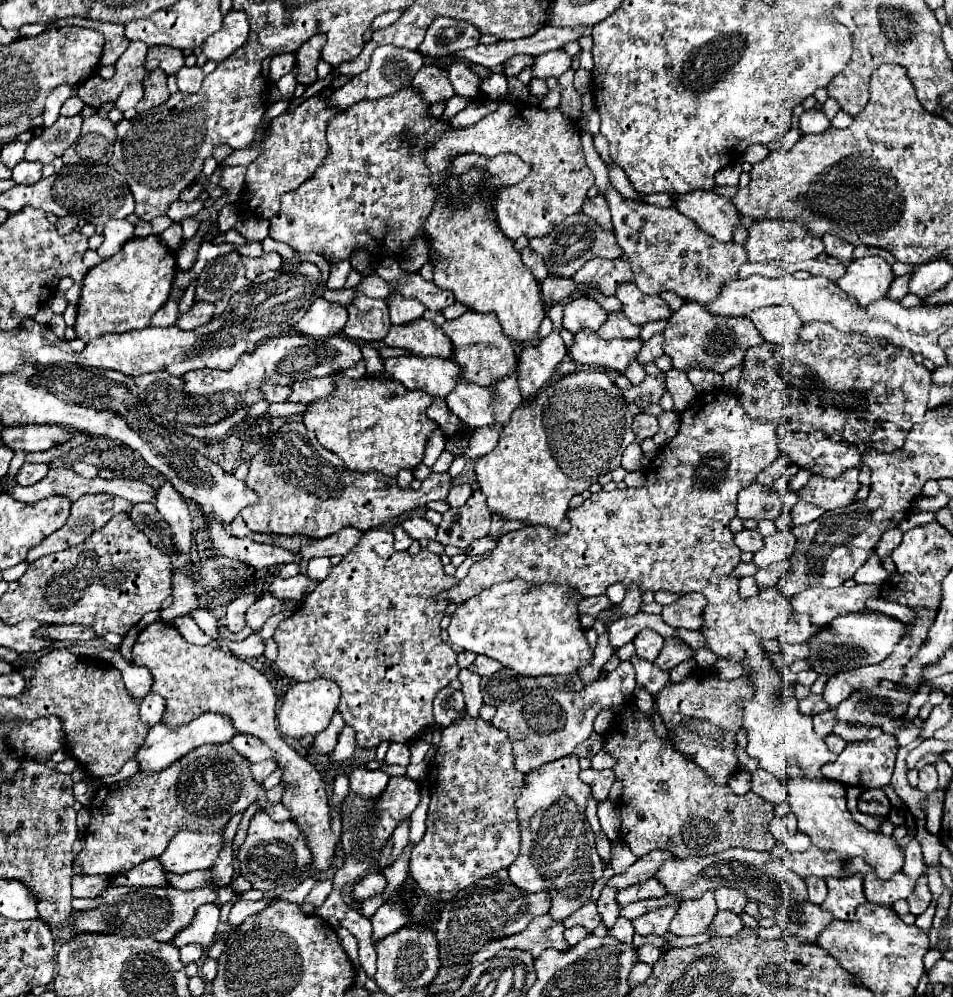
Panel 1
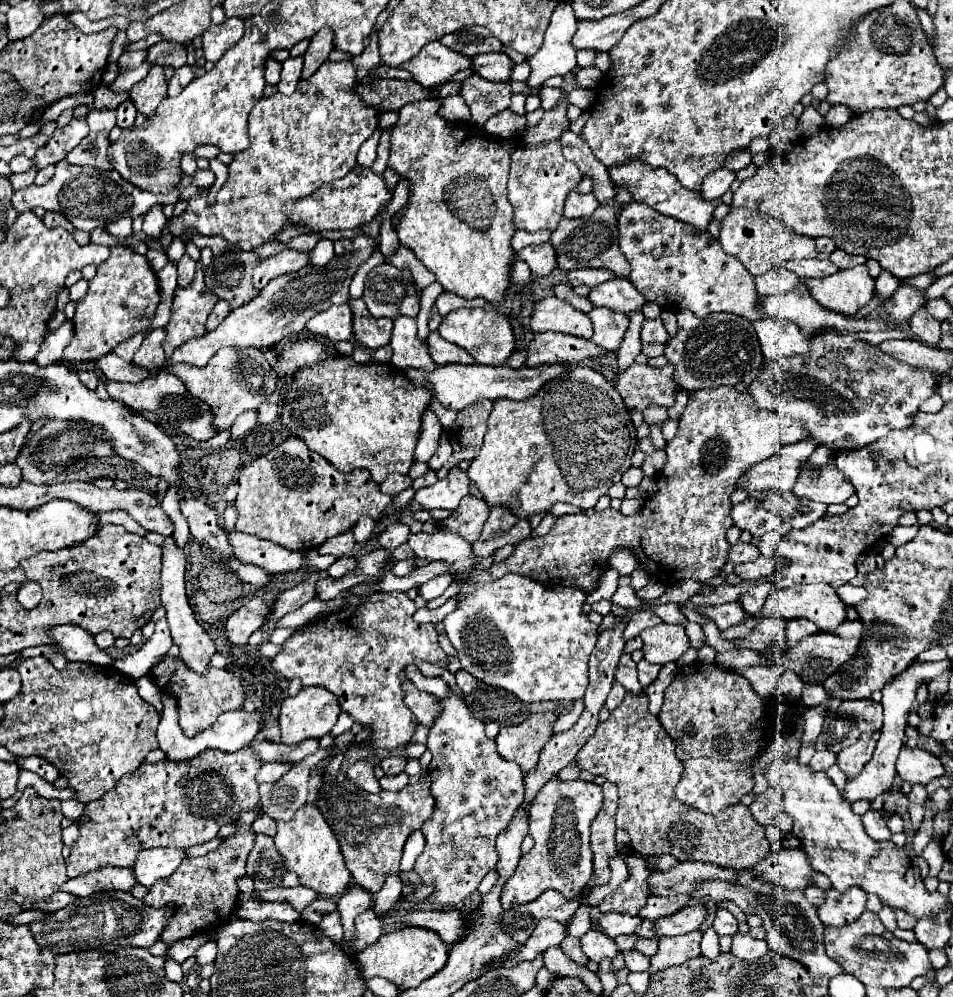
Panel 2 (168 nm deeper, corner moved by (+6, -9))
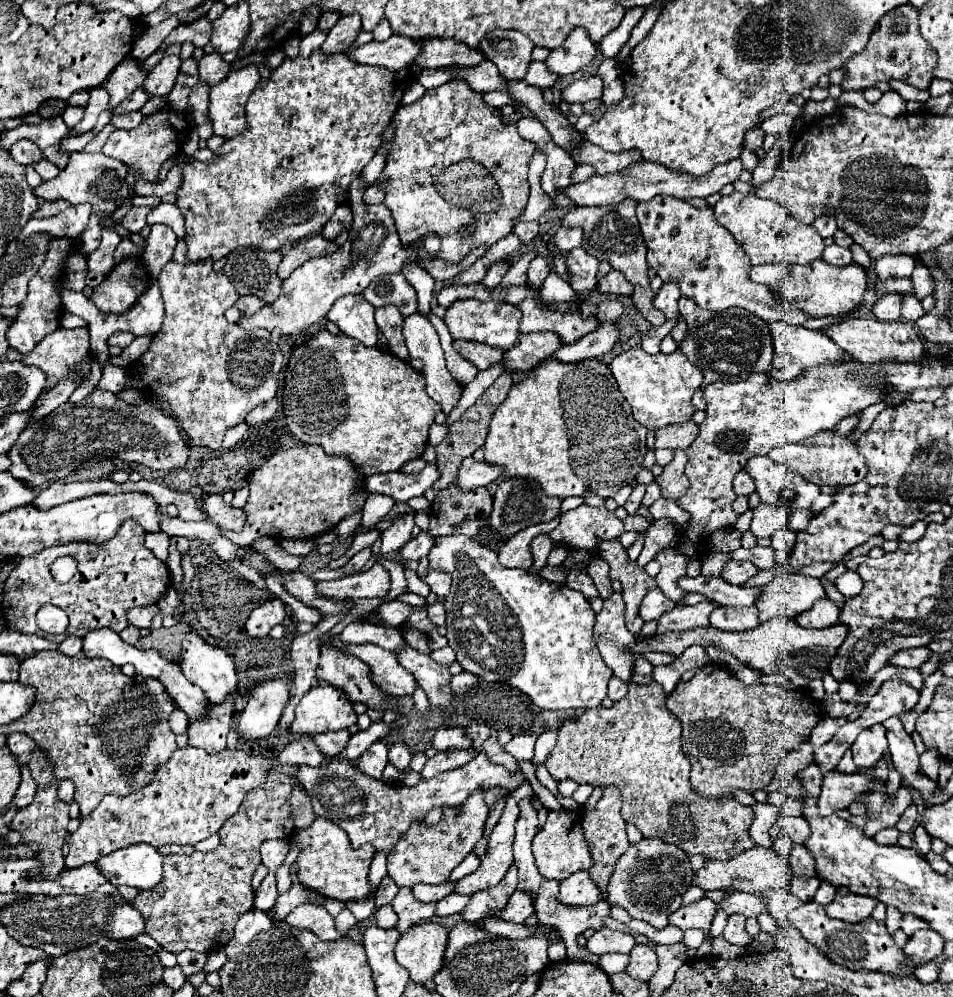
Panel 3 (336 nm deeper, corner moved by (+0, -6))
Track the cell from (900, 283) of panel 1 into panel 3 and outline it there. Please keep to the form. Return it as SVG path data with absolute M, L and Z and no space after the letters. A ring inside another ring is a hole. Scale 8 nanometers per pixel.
M884 256L876 260L876 266L874 266L876 276L880 280L912 276L914 268L916 268L916 260L912 260L912 256Z

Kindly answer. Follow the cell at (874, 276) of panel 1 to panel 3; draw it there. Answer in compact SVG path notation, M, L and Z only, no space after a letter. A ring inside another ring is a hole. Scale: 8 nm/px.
M814 260L806 266L792 266L792 276L784 280L784 284L776 284L778 296L784 296L788 302L796 304L800 310L810 314L812 318L824 318L824 316L844 316L852 312L860 302L868 288L868 276L866 270L852 262L844 268L836 268L830 264L824 264L824 260Z

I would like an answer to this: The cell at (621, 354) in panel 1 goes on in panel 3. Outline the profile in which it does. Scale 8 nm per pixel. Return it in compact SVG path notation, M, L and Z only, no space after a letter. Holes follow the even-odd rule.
M556 332L520 334L520 340L516 340L516 348L512 348L512 352L504 352L506 370L522 368L522 372L530 372L560 346L562 338L556 336Z

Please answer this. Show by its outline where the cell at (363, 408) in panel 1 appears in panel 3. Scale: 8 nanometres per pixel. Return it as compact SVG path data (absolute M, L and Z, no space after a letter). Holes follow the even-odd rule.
M328 330L318 332L316 336L312 336L306 344L298 346L294 350L294 354L290 356L290 362L286 366L286 378L284 378L284 414L286 414L286 422L290 432L302 440L304 444L318 444L324 448L326 454L330 456L342 456L352 460L354 464L360 464L360 472L364 472L364 476L372 476L372 474L384 474L384 472L396 472L402 470L402 466L418 456L424 454L426 446L428 446L428 428L432 426L436 414L440 412L440 406L426 394L426 378L416 372L408 362L392 356L390 352L380 352L380 348L364 348L362 344L358 344L358 340L352 340L350 336L332 336Z

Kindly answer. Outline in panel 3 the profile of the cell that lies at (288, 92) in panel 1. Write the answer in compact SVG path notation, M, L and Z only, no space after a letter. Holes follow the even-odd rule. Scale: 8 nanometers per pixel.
M314 30L312 34L302 36L302 44L300 44L300 56L308 58L314 50L318 50L324 42L324 32L322 30Z

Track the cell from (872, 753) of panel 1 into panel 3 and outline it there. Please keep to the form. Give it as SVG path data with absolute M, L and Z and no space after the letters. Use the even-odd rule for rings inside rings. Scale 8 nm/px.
M876 724L872 728L862 730L850 750L852 750L852 756L854 756L854 764L860 770L872 768L886 750L886 730L884 730L884 726Z

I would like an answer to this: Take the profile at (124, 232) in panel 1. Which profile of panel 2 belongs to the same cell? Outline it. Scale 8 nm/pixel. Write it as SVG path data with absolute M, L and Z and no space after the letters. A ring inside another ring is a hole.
M122 217L108 225L108 231L114 237L130 237L132 235L132 217Z

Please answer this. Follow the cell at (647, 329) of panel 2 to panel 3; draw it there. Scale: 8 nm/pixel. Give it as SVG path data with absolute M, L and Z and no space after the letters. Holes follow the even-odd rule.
M664 284L662 290L658 292L658 296L654 298L654 308L666 316L668 322L674 322L678 318L678 298L680 298L680 292L676 288L676 284Z

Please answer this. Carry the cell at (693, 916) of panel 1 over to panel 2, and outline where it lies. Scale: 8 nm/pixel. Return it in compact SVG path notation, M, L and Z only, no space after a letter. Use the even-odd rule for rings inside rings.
M692 931L678 937L662 937L658 941L658 953L650 959L652 965L648 973L654 975L658 971L682 965L688 959L700 957L700 939L702 939L700 931Z

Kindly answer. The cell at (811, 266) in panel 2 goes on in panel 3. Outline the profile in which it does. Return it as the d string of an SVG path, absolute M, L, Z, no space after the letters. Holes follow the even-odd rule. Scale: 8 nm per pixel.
M832 244L832 246L826 246L826 250L822 252L822 260L832 266L848 266L852 264L852 252L842 246Z

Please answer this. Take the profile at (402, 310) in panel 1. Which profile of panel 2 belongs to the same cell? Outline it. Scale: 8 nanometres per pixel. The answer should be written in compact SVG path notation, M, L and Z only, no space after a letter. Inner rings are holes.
M398 317L394 319L394 331L392 331L392 365L396 367L416 367L432 371L436 365L430 359L430 353L426 351L426 343L422 343L416 331L416 319L412 317Z

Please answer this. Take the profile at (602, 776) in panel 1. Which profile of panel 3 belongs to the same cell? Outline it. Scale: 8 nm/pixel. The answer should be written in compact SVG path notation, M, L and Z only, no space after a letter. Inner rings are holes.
M608 786L604 790L604 796L600 798L600 802L596 804L596 808L594 810L586 810L584 812L584 818L582 818L582 824L584 824L584 830L586 830L586 840L590 844L590 852L592 852L592 860L594 860L594 864L590 868L590 878L600 888L602 898L606 896L608 880L610 880L612 872L616 870L616 864L618 864L620 856L630 846L628 844L628 838L626 838L626 830L624 830L626 822L620 816L620 806L622 806L620 788L618 786Z

